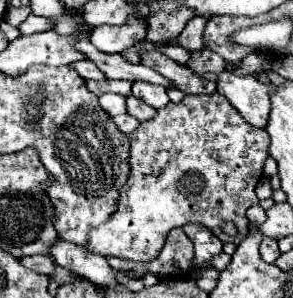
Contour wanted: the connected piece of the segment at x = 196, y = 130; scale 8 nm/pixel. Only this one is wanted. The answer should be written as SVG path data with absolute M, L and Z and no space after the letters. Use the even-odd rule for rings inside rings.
M186 95L180 103L168 103L156 111L156 117L138 125L136 131L128 135L130 139L130 177L120 191L118 207L110 219L94 227L88 233L88 243L84 249L98 255L134 255L134 261L154 259L172 227L182 227L186 223L206 225L222 243L240 245L248 237L246 211L250 205L260 203L256 197L256 185L262 179L262 167L268 157L270 137L266 129L258 129L244 121L244 117L230 105L230 101L220 95ZM224 221L234 221L238 227L236 237L222 233L220 225Z

